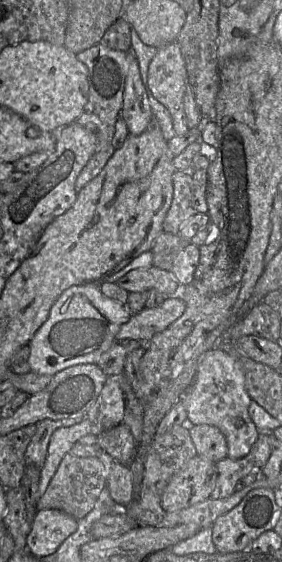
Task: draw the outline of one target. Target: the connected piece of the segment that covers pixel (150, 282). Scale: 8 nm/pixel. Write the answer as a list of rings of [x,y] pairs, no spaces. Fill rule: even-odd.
[[[155,266],[131,270],[116,283],[128,292],[157,290],[167,296],[177,295],[181,287],[170,270]]]

